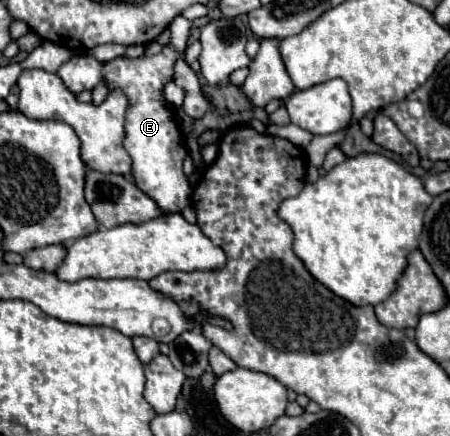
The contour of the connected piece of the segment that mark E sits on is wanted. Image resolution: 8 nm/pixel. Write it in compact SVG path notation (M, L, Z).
M177 16L169 25L171 39L163 46L161 52L143 58L115 58L109 64L101 66L99 60L91 56L73 56L57 70L57 76L65 82L71 92L93 90L101 78L107 78L109 88L121 88L131 108L127 110L125 122L125 150L133 160L133 178L139 190L151 196L163 212L181 212L191 202L191 186L183 174L183 160L187 158L187 148L179 124L175 124L173 106L163 98L163 84L173 80L173 66L175 60L183 54L190 35L191 22L183 16Z

